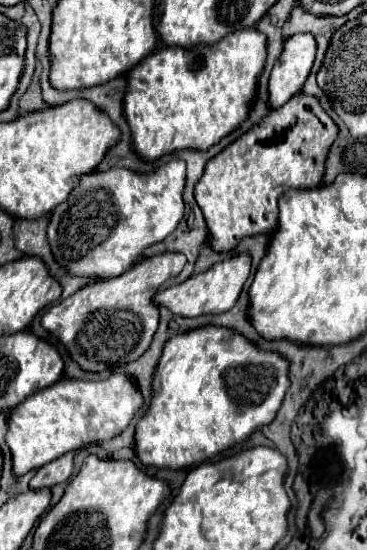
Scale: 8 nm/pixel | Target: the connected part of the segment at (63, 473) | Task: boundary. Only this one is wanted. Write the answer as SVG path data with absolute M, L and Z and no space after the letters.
M66 453L58 459L54 459L54 463L46 463L46 467L40 467L38 473L30 481L30 487L42 489L42 487L54 487L58 483L68 481L68 477L72 475L72 467L74 467L72 457L74 457L74 453Z

